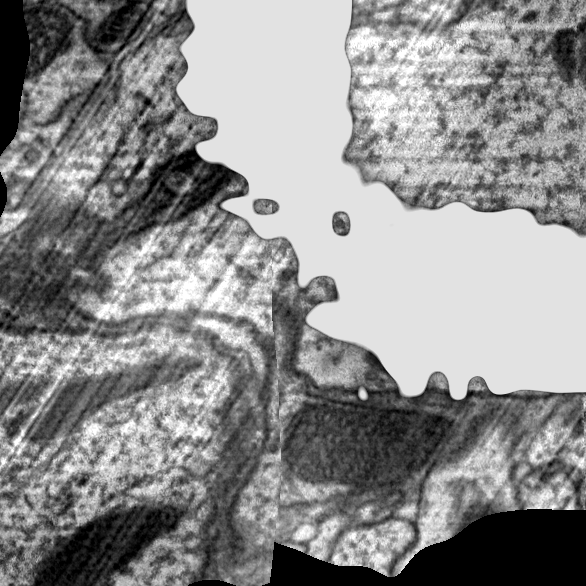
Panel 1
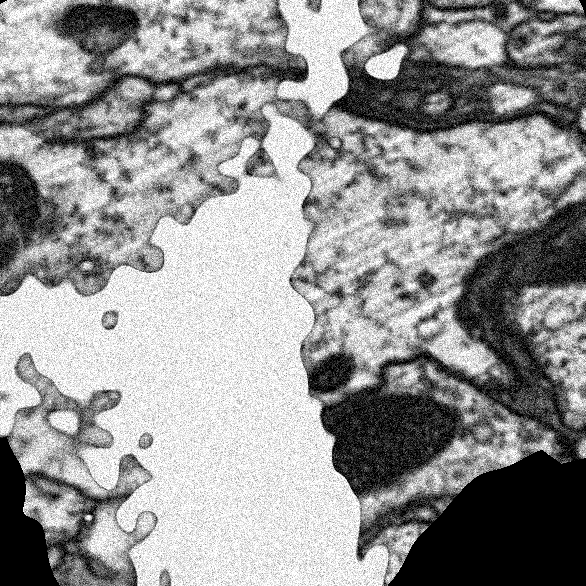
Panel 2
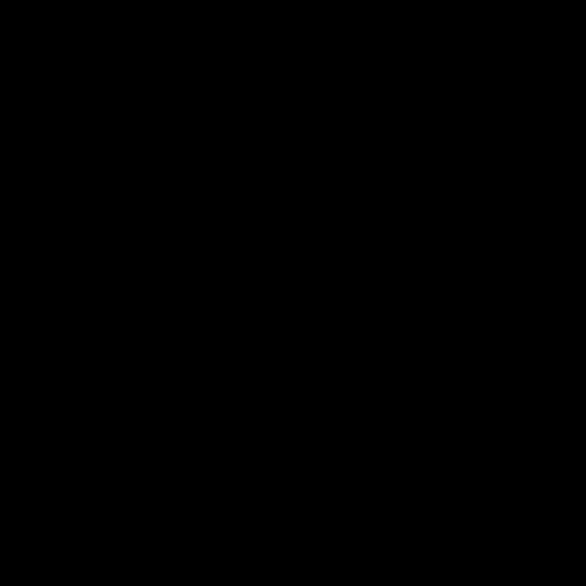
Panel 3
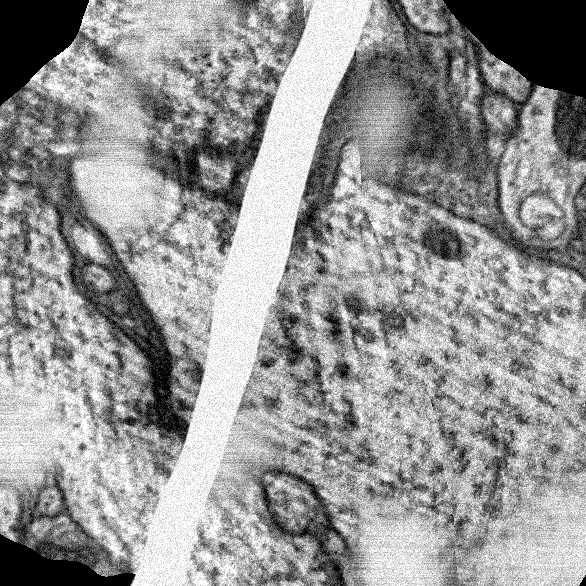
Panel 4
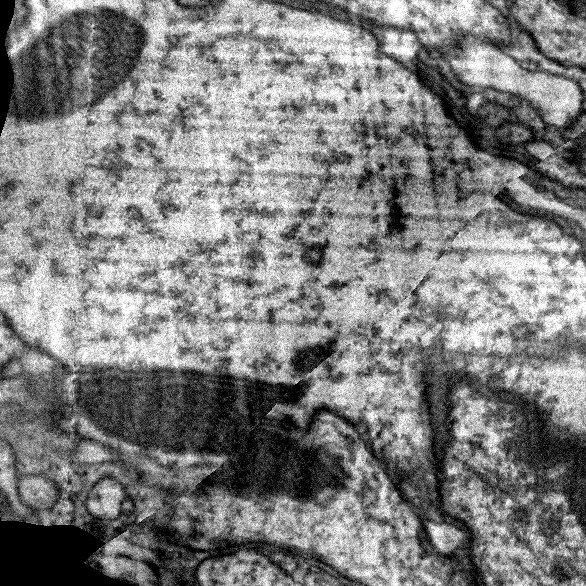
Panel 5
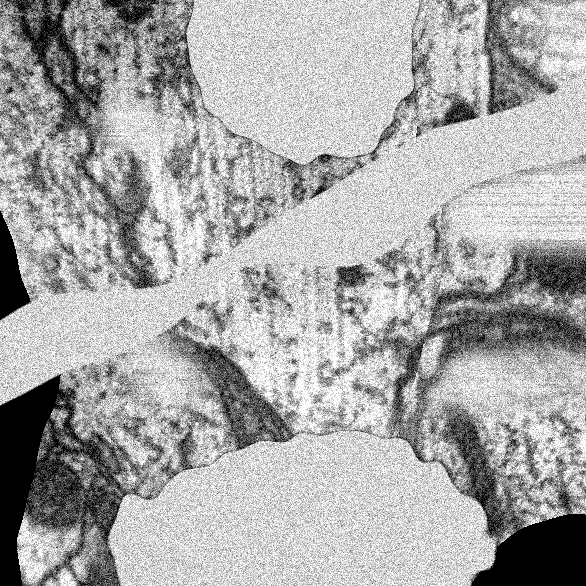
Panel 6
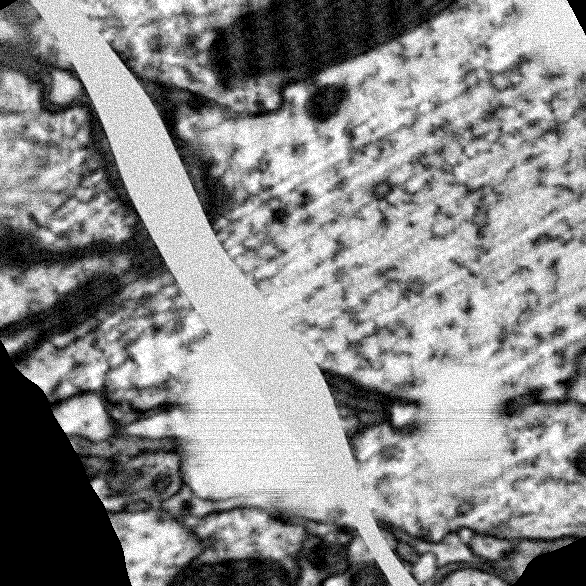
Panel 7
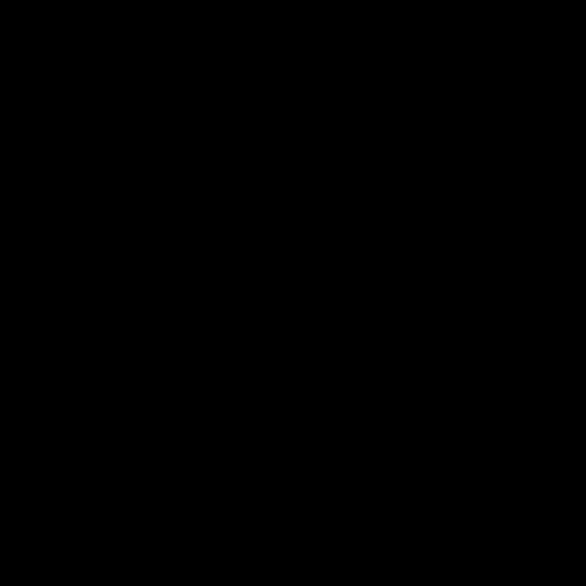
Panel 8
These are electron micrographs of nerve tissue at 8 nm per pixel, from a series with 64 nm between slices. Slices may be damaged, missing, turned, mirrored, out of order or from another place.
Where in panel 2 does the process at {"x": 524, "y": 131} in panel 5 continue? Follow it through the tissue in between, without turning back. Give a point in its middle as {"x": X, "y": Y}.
{"x": 434, "y": 104}

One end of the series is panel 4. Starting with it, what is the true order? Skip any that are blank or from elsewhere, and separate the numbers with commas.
4, 6, 1, 2, 7, 5

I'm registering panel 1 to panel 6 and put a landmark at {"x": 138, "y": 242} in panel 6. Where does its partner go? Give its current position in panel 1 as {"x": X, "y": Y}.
{"x": 355, "y": 35}

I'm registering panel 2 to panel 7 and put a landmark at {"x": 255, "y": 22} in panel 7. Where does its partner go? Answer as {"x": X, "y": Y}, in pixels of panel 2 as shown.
{"x": 407, "y": 452}

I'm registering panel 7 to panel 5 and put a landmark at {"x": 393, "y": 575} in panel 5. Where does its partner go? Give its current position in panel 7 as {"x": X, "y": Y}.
{"x": 119, "y": 10}

